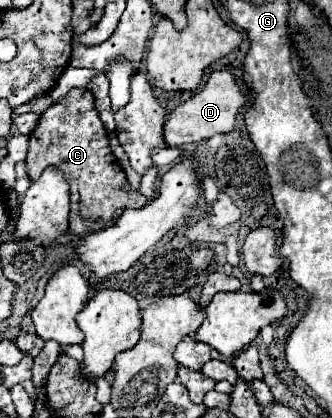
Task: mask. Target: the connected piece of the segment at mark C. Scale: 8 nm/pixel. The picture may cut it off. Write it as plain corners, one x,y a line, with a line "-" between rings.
72,88
60,102
52,104
30,134
28,176
36,180
48,164
60,168
70,184
70,230
78,236
108,228
126,208
148,204
148,198
138,190
126,190
126,174
110,152
108,134
94,108
94,96
86,88

